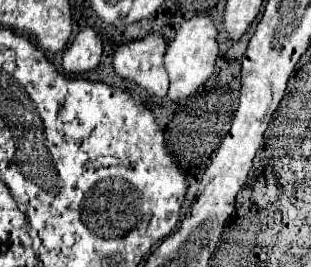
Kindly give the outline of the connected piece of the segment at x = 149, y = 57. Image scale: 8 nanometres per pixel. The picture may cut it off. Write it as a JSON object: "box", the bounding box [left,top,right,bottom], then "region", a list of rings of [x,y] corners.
{"box":[114,34,168,98],"region":[[[150,34],[116,50],[114,70],[120,78],[138,84],[150,96],[162,98],[168,90],[168,74],[164,70],[166,42],[160,34]]]}

